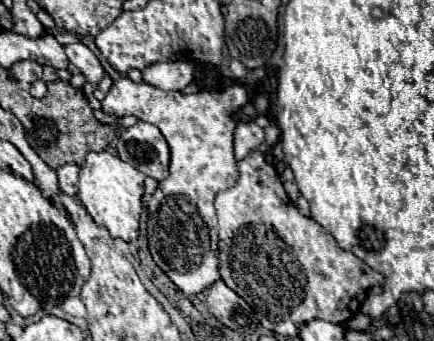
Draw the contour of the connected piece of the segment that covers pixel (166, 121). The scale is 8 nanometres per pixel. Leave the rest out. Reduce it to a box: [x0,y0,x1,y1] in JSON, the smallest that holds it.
[102,77,248,297]

